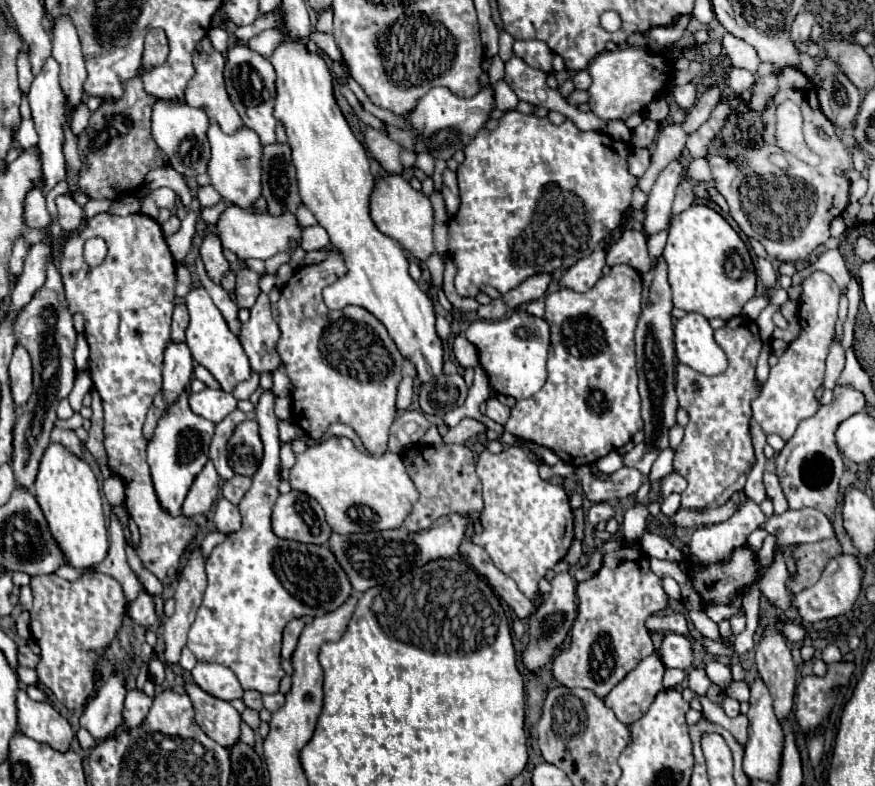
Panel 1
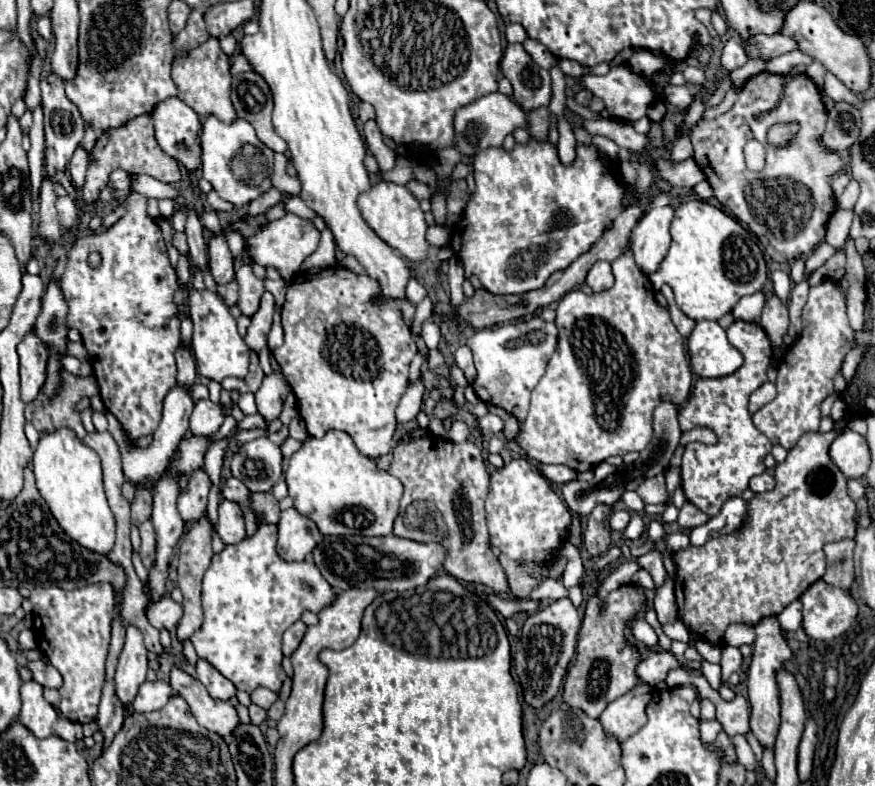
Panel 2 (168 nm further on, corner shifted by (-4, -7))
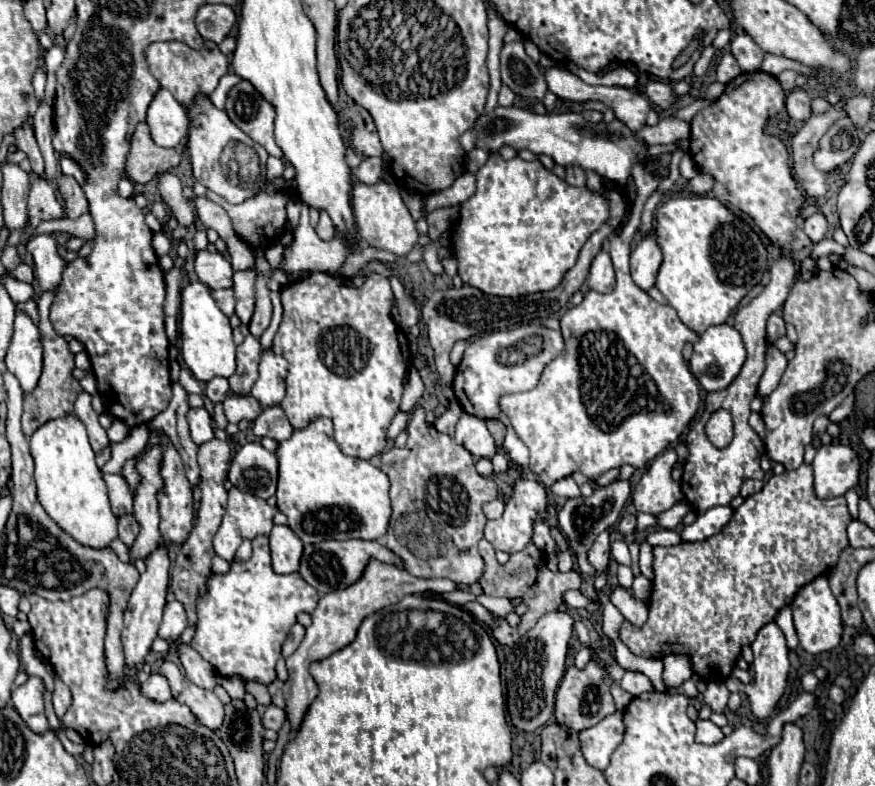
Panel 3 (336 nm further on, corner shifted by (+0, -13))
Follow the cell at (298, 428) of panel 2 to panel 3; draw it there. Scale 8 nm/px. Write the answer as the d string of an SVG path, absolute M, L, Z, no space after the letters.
M274 406L274 408L262 410L262 414L254 420L250 432L256 438L274 438L274 440L282 442L282 440L288 440L292 436L294 428L288 422L288 418L282 412L282 408Z

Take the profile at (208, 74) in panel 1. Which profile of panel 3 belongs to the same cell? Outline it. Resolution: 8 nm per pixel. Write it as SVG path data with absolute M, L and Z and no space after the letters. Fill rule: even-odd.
M210 40L204 42L200 50L192 50L182 42L154 42L146 50L146 58L152 74L158 78L162 88L170 90L172 96L184 106L190 108L198 94L210 94L218 86L220 76L228 72L228 58L218 50L218 46ZM186 52L186 56L184 56Z

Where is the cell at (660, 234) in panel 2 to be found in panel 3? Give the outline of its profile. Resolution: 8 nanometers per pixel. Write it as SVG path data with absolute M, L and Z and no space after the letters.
M652 232L636 244L636 248L630 254L630 270L632 280L642 288L650 290L656 282L658 268L662 264L662 250L658 246L658 236Z

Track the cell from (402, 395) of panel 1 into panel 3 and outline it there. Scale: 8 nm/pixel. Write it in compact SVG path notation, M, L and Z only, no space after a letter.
M398 410L396 412L396 416L394 416L394 420L392 420L392 424L390 424L390 428L388 428L388 438L396 438L404 428L406 428L406 424L408 424L408 418L410 418L410 414L408 412L402 412L402 410Z

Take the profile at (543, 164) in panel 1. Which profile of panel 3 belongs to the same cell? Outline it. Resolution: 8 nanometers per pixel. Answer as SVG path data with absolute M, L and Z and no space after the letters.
M490 154L488 162L476 172L476 192L474 192L474 196L462 204L462 208L460 208L460 220L452 228L452 252L454 252L456 260L458 260L458 274L464 280L464 284L474 286L474 288L478 288L478 290L482 290L486 294L492 294L492 296L510 296L510 298L514 298L514 296L524 296L524 294L534 294L534 292L546 292L550 288L556 288L560 284L562 276L566 274L566 270L570 270L576 264L578 252L580 252L582 244L590 238L592 232L596 232L608 220L608 208L610 208L610 202L608 202L606 194L592 192L586 186L584 188L568 186L554 172L546 170L538 160L524 162L518 156L512 158L512 160L502 160L500 154Z

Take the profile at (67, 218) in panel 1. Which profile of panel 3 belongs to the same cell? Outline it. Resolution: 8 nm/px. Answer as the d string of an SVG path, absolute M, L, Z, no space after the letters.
M42 176L36 178L36 182L30 188L28 216L30 216L32 228L36 228L44 220L58 220L64 216L64 208L56 198L54 186Z

